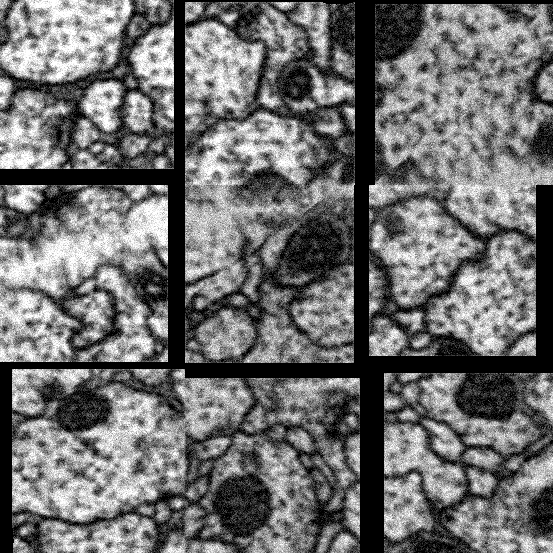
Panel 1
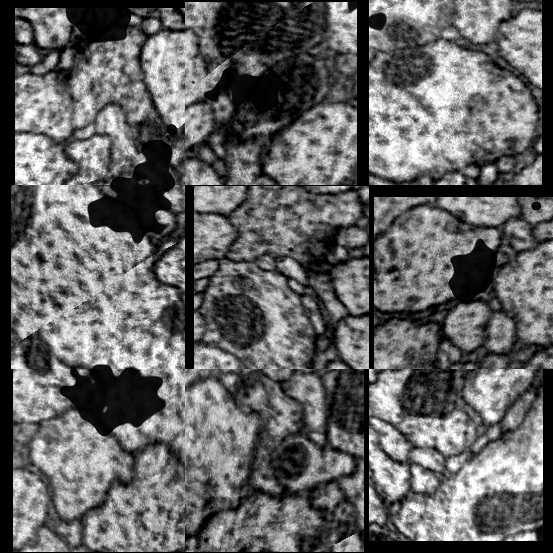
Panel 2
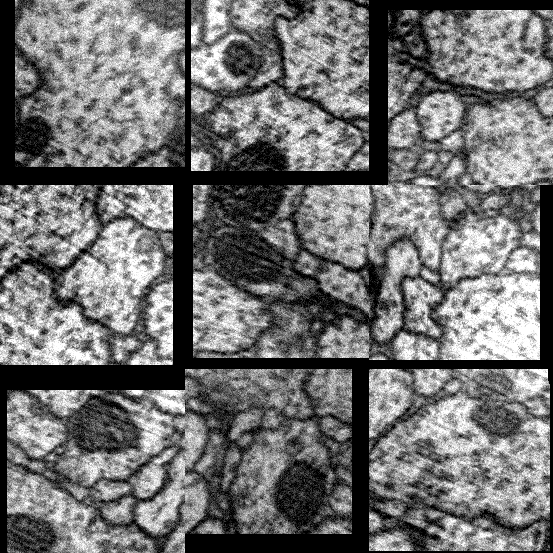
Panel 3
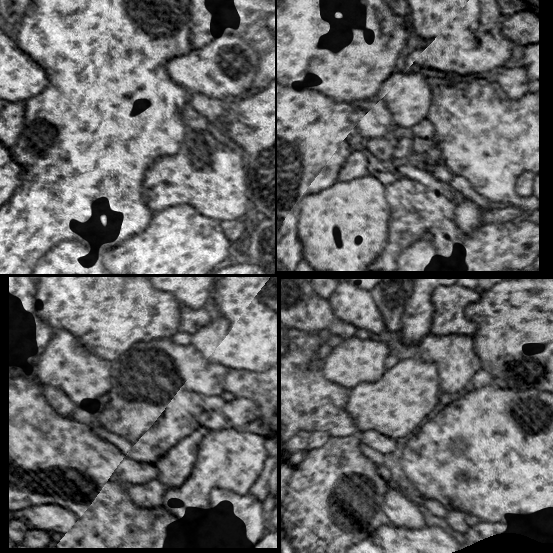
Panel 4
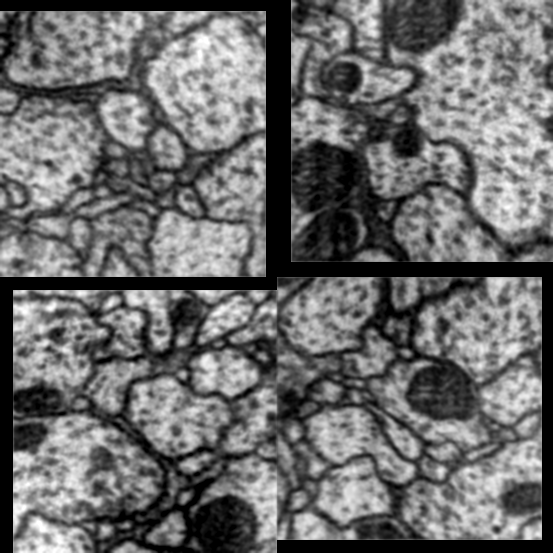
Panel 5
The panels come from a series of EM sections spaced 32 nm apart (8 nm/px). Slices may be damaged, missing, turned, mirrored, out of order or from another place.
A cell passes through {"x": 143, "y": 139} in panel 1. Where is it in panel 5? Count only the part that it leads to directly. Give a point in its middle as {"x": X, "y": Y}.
{"x": 164, "y": 180}

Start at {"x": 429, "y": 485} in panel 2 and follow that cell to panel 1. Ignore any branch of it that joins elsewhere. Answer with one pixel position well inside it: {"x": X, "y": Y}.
{"x": 481, "y": 483}

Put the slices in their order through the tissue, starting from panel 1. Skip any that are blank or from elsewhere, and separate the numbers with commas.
1, 2, 3, 4, 5

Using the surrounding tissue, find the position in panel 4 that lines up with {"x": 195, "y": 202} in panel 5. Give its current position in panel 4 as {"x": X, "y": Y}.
{"x": 350, "y": 167}

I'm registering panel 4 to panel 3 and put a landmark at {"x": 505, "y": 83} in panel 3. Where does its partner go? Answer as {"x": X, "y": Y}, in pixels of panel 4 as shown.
{"x": 466, "y": 66}

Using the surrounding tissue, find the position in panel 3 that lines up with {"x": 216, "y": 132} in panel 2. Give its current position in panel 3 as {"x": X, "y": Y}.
{"x": 317, "y": 289}

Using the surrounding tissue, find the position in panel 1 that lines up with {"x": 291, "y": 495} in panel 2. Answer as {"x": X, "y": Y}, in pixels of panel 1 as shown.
{"x": 295, "y": 119}

